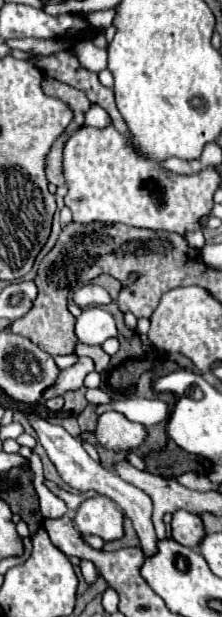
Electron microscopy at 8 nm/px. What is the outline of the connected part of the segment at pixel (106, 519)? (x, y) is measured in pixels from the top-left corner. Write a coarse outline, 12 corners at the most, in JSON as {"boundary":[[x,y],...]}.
{"boundary":[[106,495],[88,497],[74,515],[80,533],[124,537],[124,513]]}

